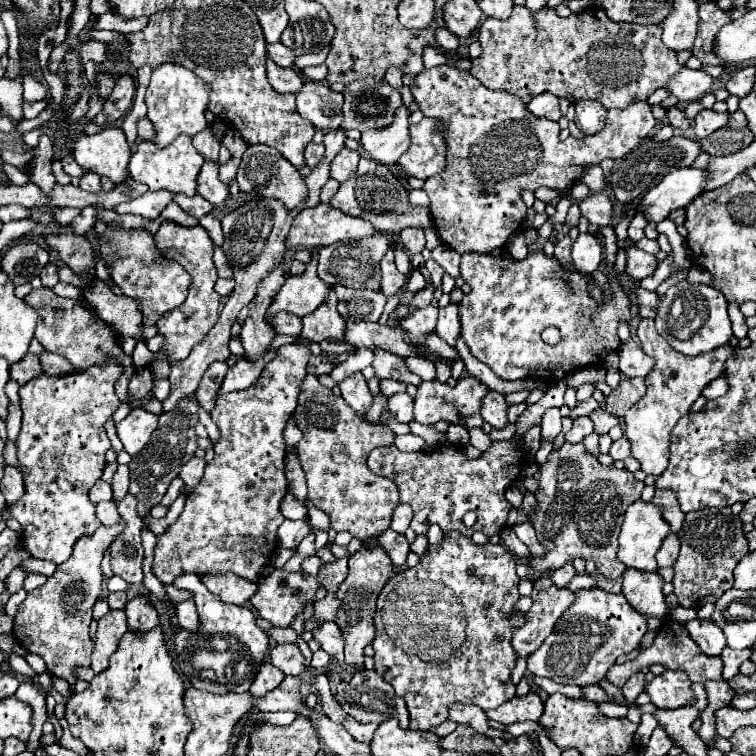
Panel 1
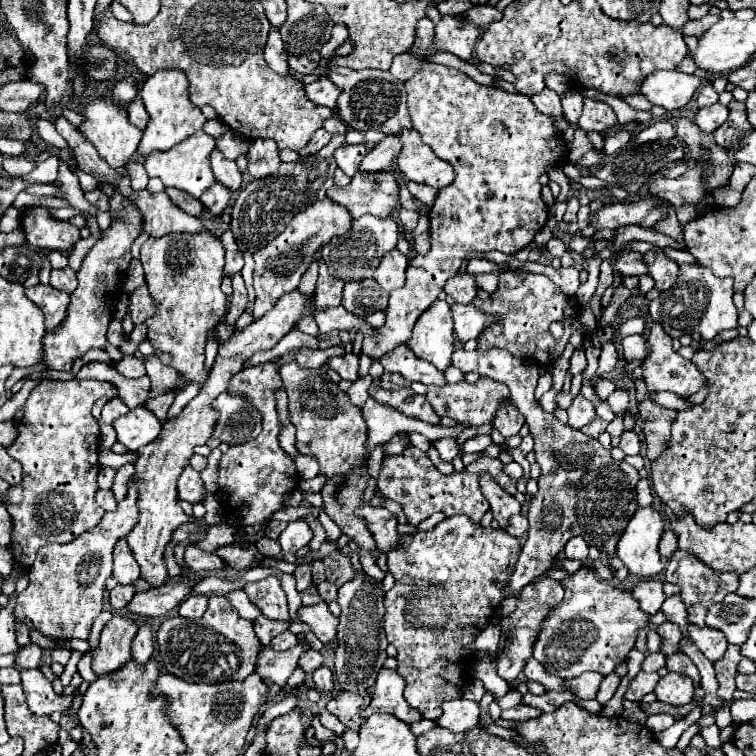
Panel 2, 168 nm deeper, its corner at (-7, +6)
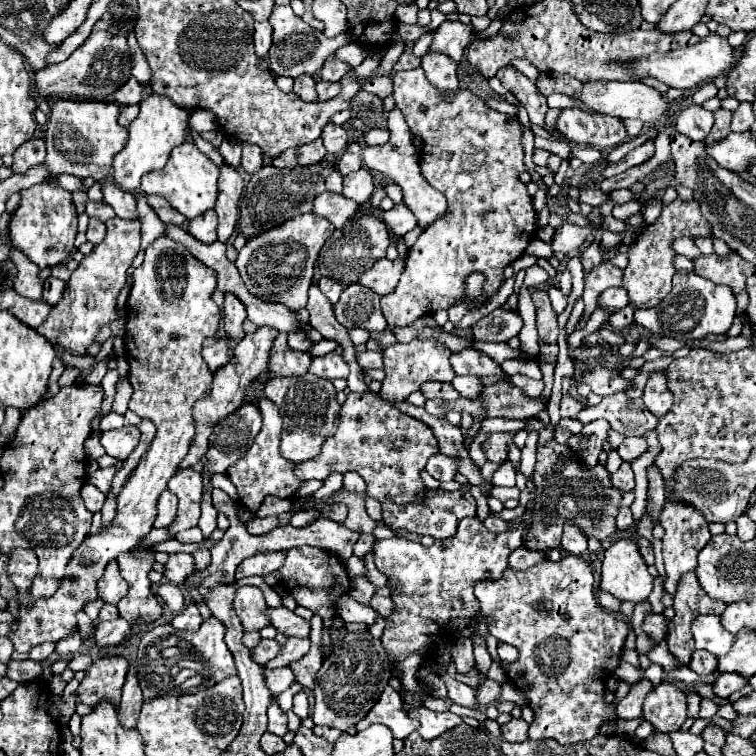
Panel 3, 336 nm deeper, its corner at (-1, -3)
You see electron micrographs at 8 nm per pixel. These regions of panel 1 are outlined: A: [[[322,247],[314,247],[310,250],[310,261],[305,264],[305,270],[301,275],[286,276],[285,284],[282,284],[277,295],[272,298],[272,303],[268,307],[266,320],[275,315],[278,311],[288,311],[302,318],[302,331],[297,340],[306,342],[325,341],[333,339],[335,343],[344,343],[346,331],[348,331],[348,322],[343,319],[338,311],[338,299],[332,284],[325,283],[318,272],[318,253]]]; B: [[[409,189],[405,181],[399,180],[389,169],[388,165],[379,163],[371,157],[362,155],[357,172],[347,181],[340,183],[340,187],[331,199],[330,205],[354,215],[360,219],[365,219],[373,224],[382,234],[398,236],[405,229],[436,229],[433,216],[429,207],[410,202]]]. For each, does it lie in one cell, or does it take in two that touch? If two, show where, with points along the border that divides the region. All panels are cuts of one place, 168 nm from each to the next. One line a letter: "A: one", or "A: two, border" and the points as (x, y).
A: two, border (332, 290), (328, 293), (324, 302), (302, 318)
B: one

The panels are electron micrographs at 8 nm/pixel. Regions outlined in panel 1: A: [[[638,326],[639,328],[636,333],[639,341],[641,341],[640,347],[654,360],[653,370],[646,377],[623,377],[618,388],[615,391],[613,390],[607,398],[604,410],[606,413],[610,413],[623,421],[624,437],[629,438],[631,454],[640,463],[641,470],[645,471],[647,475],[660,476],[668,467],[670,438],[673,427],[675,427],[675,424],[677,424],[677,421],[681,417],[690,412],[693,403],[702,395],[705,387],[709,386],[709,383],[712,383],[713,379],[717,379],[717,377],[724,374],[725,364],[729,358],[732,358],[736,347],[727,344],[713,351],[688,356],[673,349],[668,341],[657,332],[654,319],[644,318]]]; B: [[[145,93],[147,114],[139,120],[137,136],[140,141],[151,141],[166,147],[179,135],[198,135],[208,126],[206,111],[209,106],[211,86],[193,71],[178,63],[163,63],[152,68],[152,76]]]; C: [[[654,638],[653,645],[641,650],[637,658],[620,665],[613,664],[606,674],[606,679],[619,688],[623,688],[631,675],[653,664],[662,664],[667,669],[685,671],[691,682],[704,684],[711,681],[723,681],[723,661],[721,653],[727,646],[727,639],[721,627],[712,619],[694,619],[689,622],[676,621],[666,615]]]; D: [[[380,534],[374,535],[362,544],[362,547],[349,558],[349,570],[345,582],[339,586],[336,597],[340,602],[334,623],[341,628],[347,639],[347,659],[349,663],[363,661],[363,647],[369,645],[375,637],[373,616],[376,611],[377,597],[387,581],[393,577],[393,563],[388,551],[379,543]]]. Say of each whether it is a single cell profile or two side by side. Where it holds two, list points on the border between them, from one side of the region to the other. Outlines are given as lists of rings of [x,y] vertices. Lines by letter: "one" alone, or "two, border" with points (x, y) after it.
A: two, border (645, 377), (646, 388), (644, 394), (623, 416), (623, 420)
B: two, border (145, 116), (154, 128), (154, 139)
C: two, border (686, 622), (685, 627), (694, 642), (706, 654), (720, 656)
D: one

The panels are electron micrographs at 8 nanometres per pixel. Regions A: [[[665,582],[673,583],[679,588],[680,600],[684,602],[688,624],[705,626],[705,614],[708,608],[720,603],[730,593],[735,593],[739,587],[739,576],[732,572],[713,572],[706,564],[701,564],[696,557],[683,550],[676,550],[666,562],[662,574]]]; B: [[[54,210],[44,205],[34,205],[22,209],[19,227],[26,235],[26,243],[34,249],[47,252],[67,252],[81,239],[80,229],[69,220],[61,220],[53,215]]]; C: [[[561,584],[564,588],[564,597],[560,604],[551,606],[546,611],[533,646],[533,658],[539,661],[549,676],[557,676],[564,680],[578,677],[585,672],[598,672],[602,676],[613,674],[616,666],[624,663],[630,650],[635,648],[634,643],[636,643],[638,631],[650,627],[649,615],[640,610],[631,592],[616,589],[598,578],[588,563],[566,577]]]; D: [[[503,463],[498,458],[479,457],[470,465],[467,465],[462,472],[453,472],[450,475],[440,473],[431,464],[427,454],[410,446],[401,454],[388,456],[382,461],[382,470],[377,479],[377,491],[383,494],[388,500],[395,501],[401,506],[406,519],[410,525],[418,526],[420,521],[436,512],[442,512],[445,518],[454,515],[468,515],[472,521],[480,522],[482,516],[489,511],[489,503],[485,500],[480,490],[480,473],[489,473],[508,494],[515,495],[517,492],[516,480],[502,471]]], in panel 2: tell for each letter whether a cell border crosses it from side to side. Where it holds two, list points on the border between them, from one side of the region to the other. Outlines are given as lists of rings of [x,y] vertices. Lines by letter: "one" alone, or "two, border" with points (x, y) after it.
A: one
B: one
C: one
D: one

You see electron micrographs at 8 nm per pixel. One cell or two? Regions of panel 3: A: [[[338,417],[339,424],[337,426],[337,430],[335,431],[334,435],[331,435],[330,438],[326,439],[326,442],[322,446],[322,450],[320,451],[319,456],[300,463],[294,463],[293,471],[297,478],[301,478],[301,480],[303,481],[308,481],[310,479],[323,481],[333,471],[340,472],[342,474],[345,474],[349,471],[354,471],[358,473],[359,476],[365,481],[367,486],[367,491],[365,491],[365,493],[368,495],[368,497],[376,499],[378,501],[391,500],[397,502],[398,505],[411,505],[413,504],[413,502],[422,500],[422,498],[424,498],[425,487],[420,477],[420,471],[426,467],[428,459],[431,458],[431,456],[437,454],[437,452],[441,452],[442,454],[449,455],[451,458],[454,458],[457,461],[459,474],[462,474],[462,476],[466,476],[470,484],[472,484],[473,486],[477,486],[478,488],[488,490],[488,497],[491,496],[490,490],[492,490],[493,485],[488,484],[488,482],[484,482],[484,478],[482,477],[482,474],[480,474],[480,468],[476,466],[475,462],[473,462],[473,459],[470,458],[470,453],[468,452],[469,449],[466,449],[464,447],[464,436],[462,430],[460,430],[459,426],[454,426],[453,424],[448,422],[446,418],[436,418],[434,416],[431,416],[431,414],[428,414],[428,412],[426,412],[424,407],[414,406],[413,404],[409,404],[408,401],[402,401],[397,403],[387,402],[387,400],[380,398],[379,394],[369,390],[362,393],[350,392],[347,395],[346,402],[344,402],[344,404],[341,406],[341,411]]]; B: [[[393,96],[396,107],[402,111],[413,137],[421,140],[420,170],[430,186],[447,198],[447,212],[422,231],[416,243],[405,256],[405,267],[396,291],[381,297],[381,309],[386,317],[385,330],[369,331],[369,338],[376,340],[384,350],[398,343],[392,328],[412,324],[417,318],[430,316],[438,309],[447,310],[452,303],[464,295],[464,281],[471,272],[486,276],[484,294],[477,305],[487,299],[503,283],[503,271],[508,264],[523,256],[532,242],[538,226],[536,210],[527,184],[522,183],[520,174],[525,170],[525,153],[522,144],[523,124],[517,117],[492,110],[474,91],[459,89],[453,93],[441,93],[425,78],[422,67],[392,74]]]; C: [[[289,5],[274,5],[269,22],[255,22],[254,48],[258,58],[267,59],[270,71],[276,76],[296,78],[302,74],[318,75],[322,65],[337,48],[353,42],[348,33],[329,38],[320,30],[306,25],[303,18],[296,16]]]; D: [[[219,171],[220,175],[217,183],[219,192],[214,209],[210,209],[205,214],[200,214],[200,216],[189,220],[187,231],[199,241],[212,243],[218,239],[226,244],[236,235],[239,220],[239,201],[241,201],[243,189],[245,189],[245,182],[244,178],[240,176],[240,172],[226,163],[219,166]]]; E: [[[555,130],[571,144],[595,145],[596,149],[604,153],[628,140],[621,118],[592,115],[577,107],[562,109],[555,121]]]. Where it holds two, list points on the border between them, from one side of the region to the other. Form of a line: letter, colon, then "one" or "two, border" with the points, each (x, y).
A: two, border (395, 403), (403, 412), (421, 419), (431, 429), (437, 441), (439, 451)
B: one
C: two, border (269, 22), (272, 34), (270, 46), (266, 54), (267, 58)
D: two, border (214, 209), (218, 221), (216, 225), (217, 238)
E: one

